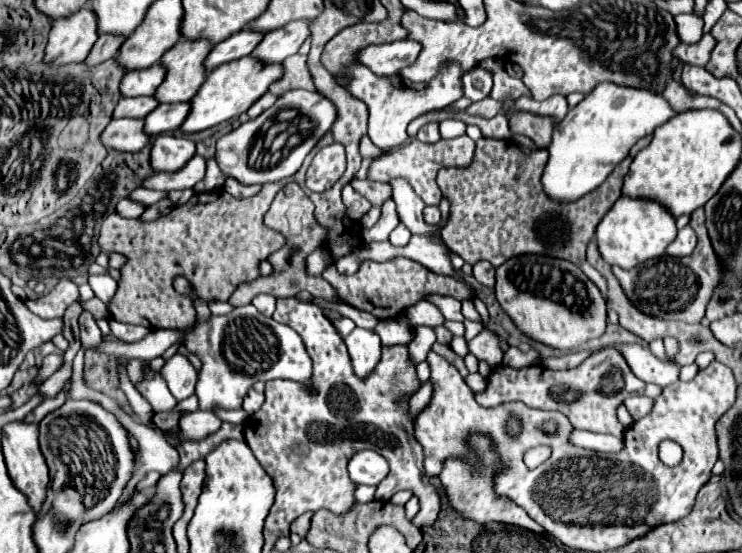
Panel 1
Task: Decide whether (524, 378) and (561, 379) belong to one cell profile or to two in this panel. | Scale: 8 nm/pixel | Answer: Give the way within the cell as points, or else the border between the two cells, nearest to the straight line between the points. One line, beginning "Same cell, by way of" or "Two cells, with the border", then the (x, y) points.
Same cell, by way of (523, 384)

